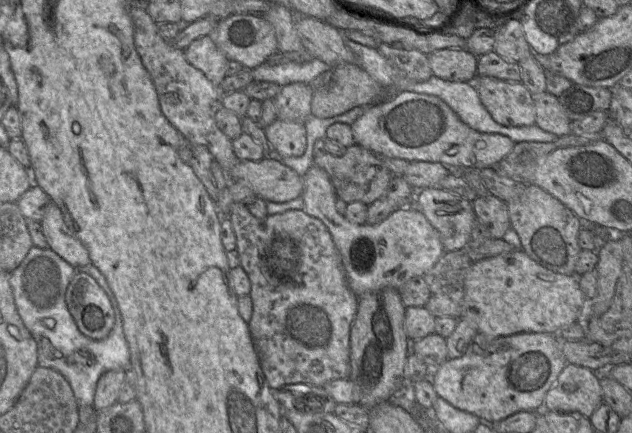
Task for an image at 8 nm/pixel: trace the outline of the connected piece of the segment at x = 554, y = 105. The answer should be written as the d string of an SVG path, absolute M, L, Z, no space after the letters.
M548 91L533 96L536 124L544 131L558 137L571 134L571 120L563 111L558 97Z

